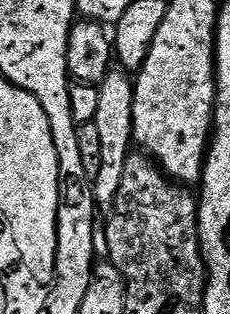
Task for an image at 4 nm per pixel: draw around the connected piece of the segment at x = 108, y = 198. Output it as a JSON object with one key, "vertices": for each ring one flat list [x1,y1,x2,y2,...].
{"vertices":[[111,70,97,85,100,99,96,105,94,125,100,134,100,174,92,177,94,203,99,209,114,207,116,190,120,190,120,178,124,175,124,162,132,154,134,144,134,86,135,81,125,71]]}

